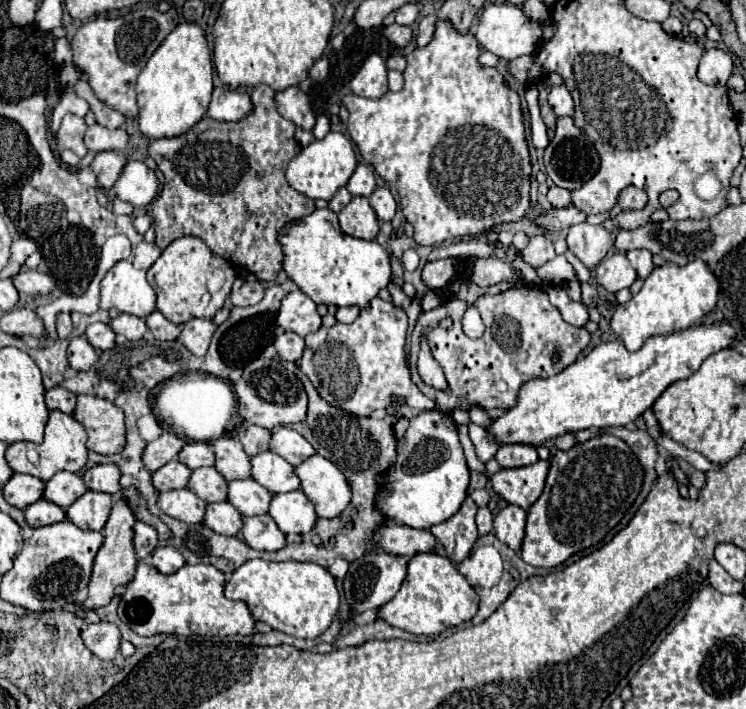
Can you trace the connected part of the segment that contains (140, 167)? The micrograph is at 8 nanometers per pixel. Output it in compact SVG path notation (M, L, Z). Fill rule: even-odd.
M131 160L121 172L121 180L115 184L115 194L133 204L133 206L147 206L157 198L159 192L159 178L155 170L147 168L143 162Z

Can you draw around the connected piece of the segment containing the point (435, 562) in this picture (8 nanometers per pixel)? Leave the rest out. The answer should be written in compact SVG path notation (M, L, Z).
M417 554L411 558L407 568L407 578L401 584L401 590L379 608L379 618L395 628L403 628L413 634L441 634L449 626L459 626L465 620L471 620L479 608L479 594L467 582L467 578L455 568L455 564L439 554Z

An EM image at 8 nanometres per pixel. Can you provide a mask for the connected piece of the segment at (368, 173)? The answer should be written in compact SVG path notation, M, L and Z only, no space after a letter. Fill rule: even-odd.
M359 164L357 170L353 172L349 184L347 184L347 190L353 194L353 196L371 196L373 190L377 188L377 182L375 182L375 172L371 170L369 164Z

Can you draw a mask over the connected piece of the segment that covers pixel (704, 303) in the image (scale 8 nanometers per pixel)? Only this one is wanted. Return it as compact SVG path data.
M695 260L687 266L667 262L649 274L639 294L635 294L629 302L619 304L611 320L611 330L625 342L629 350L639 350L653 334L677 332L701 322L715 308L717 300L719 282L703 260Z

